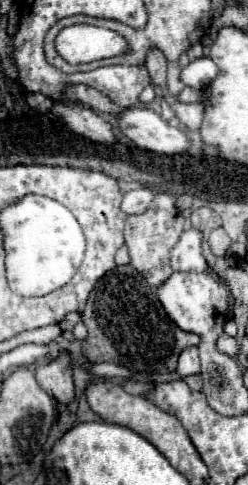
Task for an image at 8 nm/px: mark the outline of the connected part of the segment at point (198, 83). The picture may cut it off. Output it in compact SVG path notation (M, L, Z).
M198 58L192 60L184 72L182 72L182 80L186 86L194 88L194 90L206 90L208 84L218 76L218 66L210 60L210 58Z

